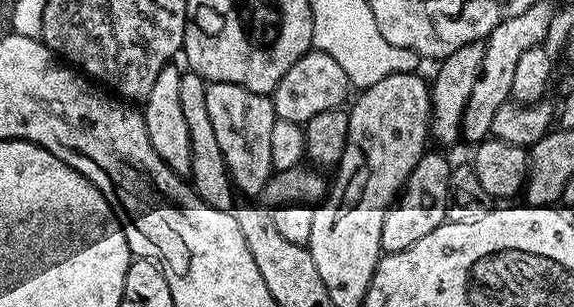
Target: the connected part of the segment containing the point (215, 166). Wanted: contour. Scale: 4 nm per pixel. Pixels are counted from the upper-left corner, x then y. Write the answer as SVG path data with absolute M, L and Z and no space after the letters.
M193 71L183 72L180 79L180 104L184 119L188 123L188 139L192 147L192 167L188 181L195 195L204 203L208 203L208 207L216 207L216 211L228 213L236 204L236 190L234 180L224 163L224 151L220 151L220 142L217 141L216 131L212 128L212 118L208 115L207 84L206 78Z

